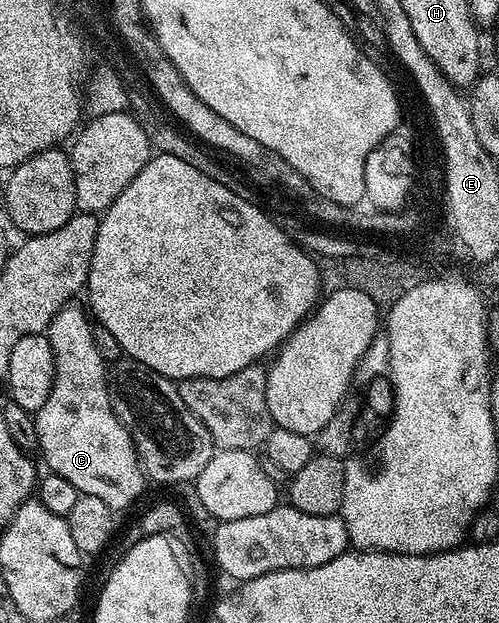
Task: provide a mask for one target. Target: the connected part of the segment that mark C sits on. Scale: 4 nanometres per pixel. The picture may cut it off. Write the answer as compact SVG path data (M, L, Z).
M77 304L64 306L49 325L47 337L51 344L55 372L51 384L51 396L43 400L43 408L35 411L37 444L39 454L45 457L45 462L49 465L48 473L63 476L64 480L75 486L80 495L99 496L103 504L110 506L114 512L121 512L144 492L147 479L127 428L123 428L119 416L115 416L111 408L107 363L99 348L95 348L94 323L90 315L82 310Z

